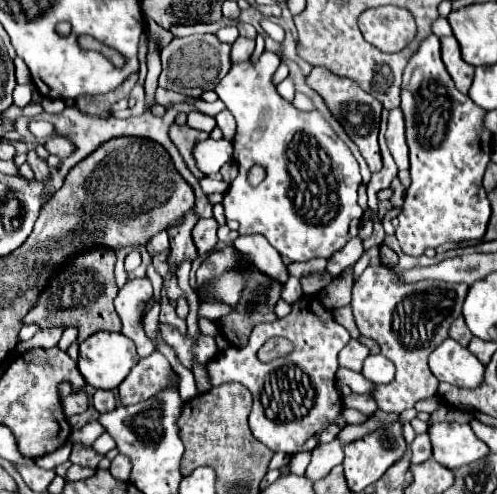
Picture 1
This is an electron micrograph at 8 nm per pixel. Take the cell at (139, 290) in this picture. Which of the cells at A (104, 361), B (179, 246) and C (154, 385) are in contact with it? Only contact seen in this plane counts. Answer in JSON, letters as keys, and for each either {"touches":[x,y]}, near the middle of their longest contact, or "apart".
{"A":{"touches":[133,342]},"B":"apart","C":{"touches":[147,356]}}

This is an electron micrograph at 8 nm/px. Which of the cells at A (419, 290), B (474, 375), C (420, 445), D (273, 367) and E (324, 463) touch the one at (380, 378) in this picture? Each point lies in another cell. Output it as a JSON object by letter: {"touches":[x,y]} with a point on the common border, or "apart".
{"A":{"touches":[395,369]},"B":"apart","C":"apart","D":"apart","E":"apart"}

